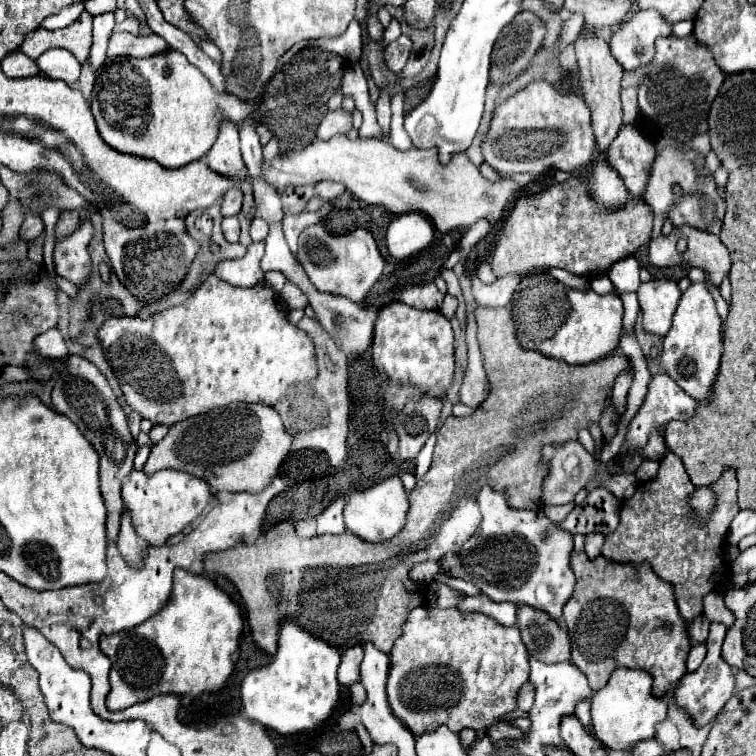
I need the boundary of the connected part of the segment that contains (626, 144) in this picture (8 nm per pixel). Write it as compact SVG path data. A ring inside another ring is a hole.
M624 126L610 144L608 152L610 162L622 176L630 194L642 200L650 178L652 160L656 158L654 144L646 136L642 136L634 126Z

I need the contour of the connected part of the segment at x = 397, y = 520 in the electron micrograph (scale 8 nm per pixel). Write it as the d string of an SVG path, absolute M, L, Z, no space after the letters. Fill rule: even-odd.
M390 476L368 490L350 492L346 496L344 522L346 522L346 530L360 536L362 540L378 542L392 538L402 528L402 524L406 522L406 512L408 512L408 494L402 486L402 480L400 476Z

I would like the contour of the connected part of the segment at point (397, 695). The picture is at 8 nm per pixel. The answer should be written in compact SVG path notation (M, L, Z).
M414 608L402 626L402 636L394 642L390 652L388 702L394 716L402 724L406 724L414 736L428 732L438 724L448 726L452 732L460 732L462 728L488 728L494 720L506 718L516 710L516 694L528 680L528 672L528 650L520 640L520 632L516 626L506 628L492 618L478 614L460 614L454 608L438 612L424 612L422 608Z

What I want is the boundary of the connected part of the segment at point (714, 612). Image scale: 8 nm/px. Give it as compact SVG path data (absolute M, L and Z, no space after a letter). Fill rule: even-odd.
M710 592L706 598L704 598L704 614L710 622L718 620L722 622L726 628L732 628L734 622L736 622L736 616L732 610L726 608L720 592Z

